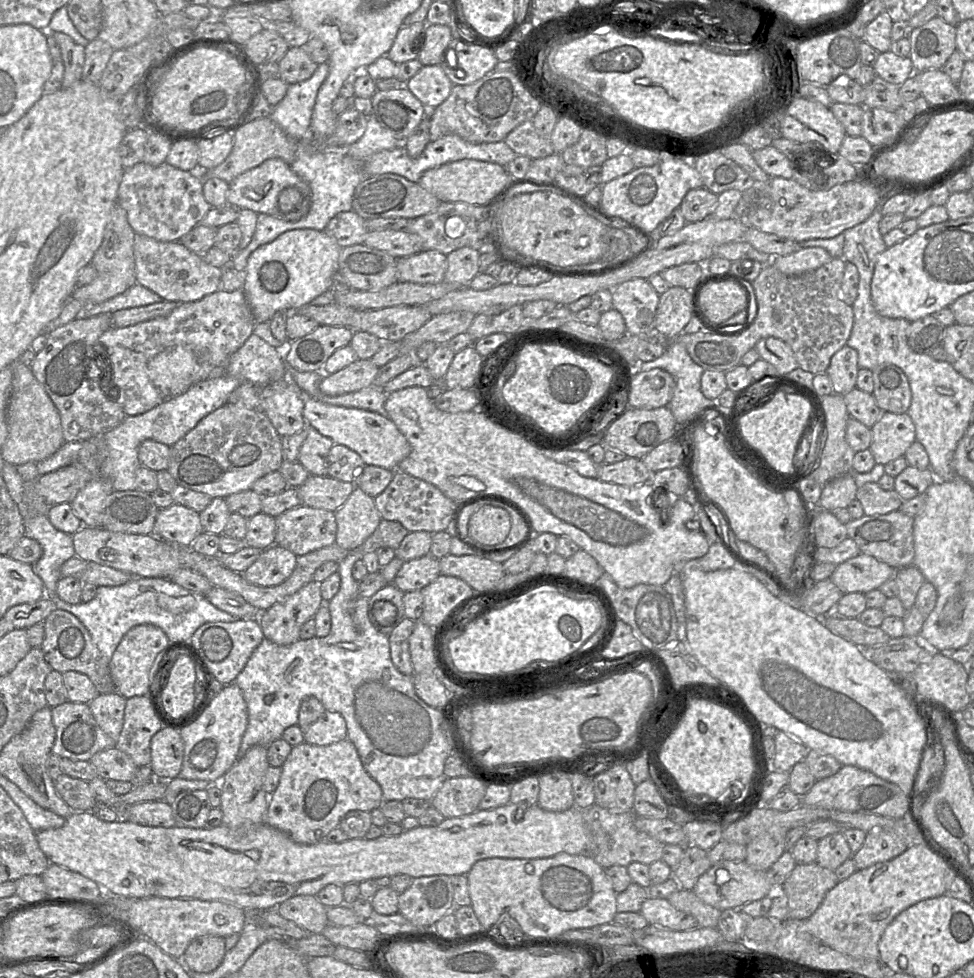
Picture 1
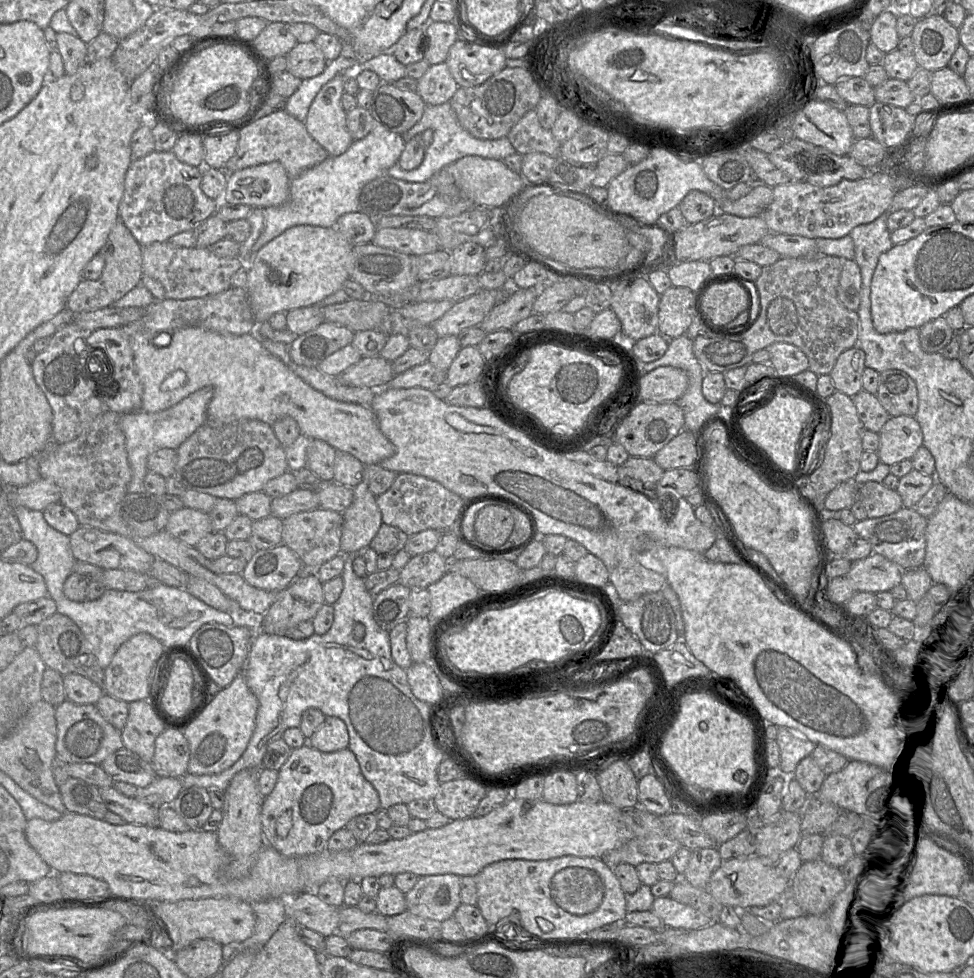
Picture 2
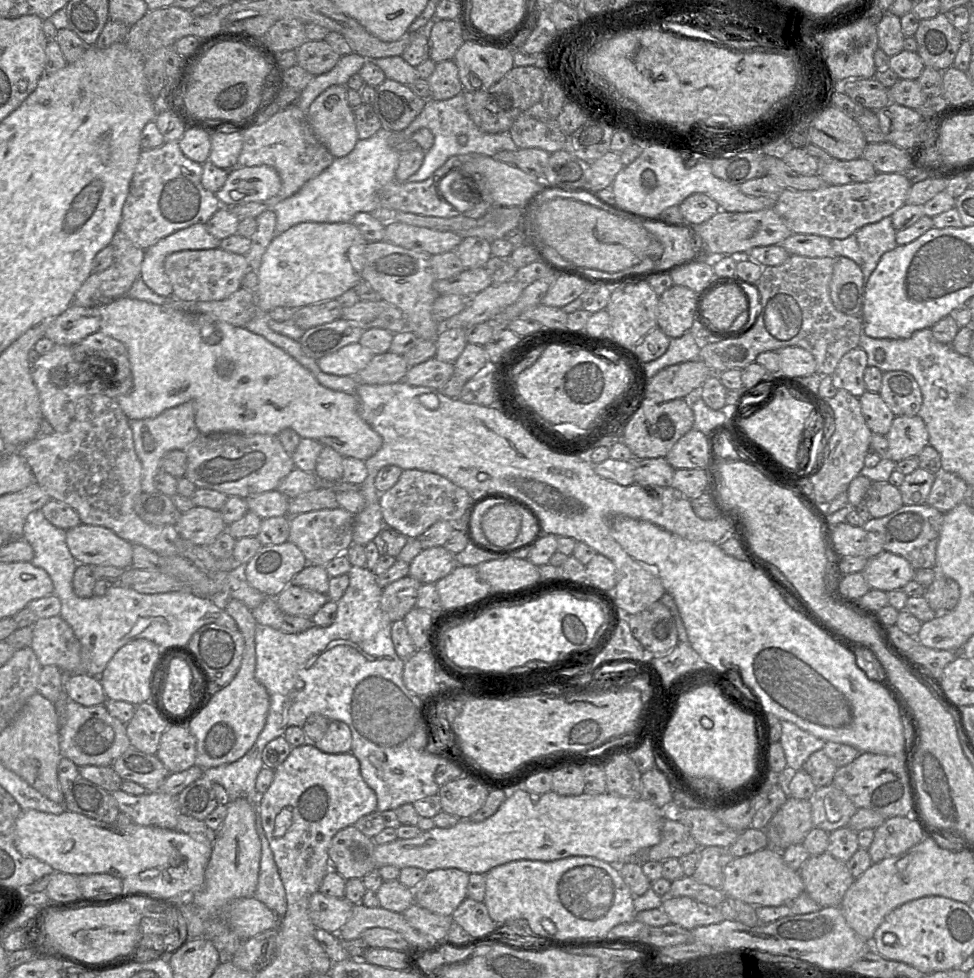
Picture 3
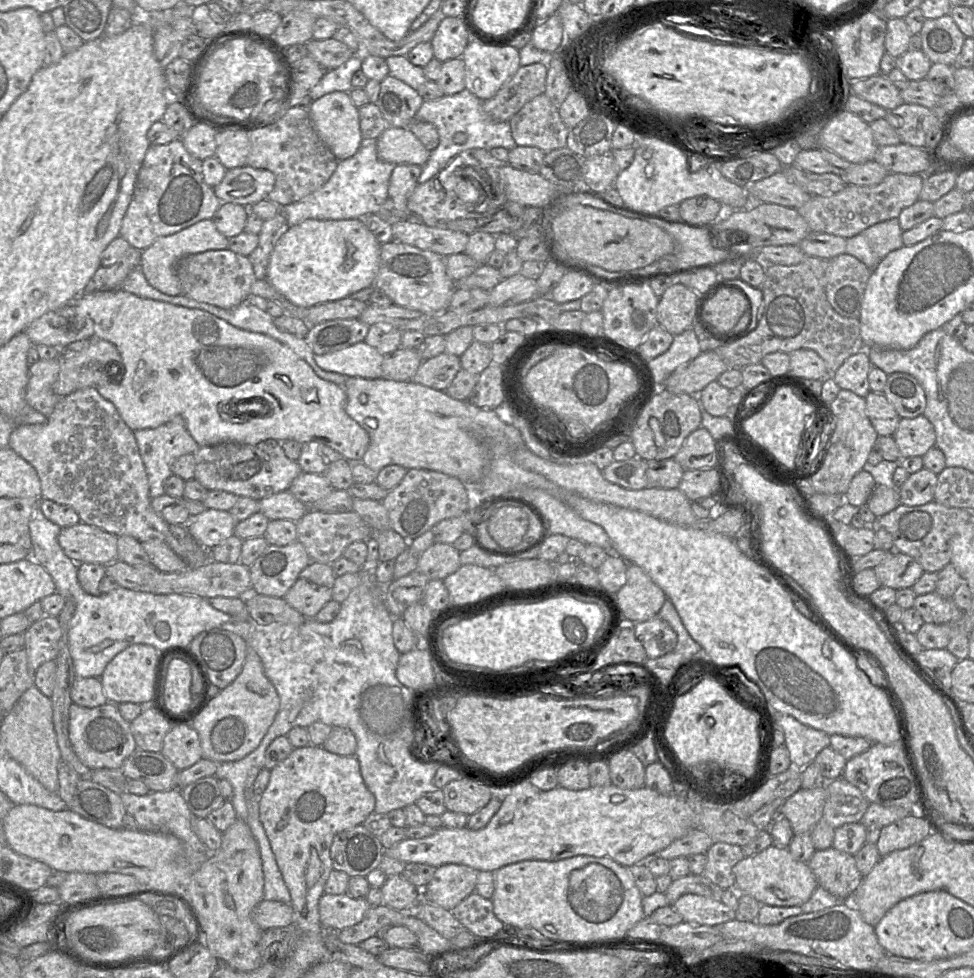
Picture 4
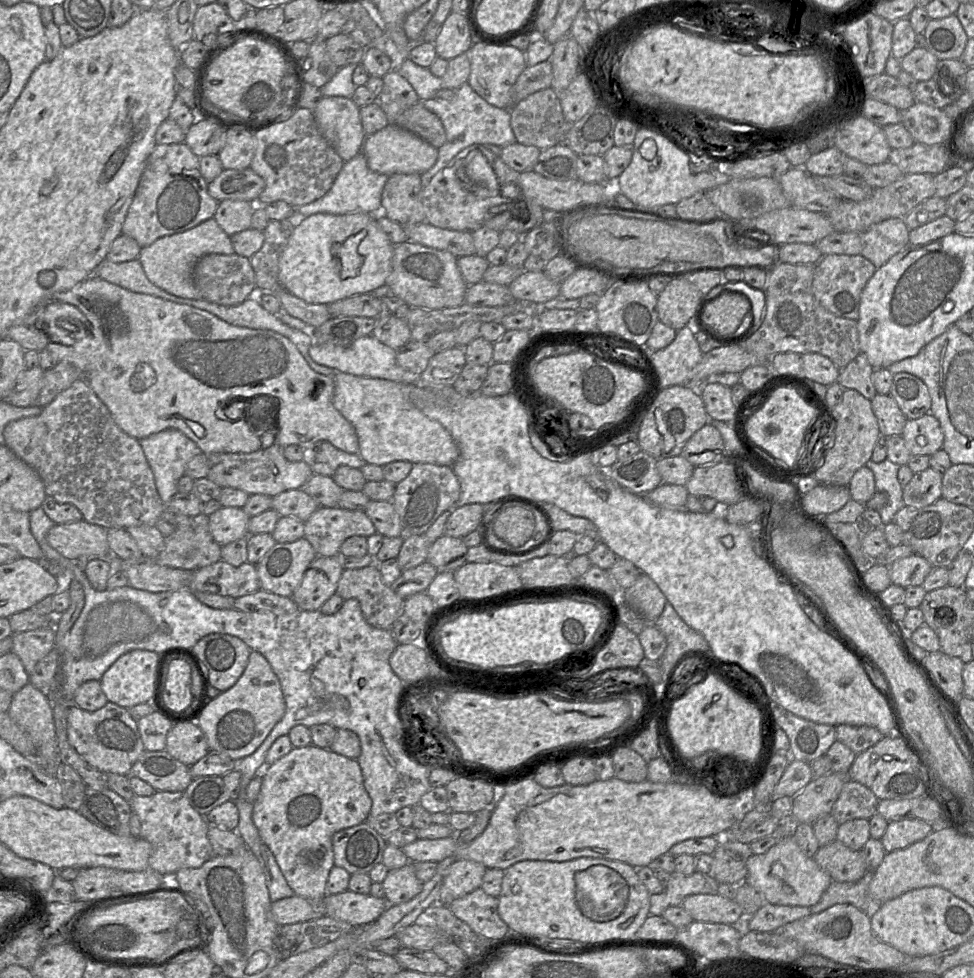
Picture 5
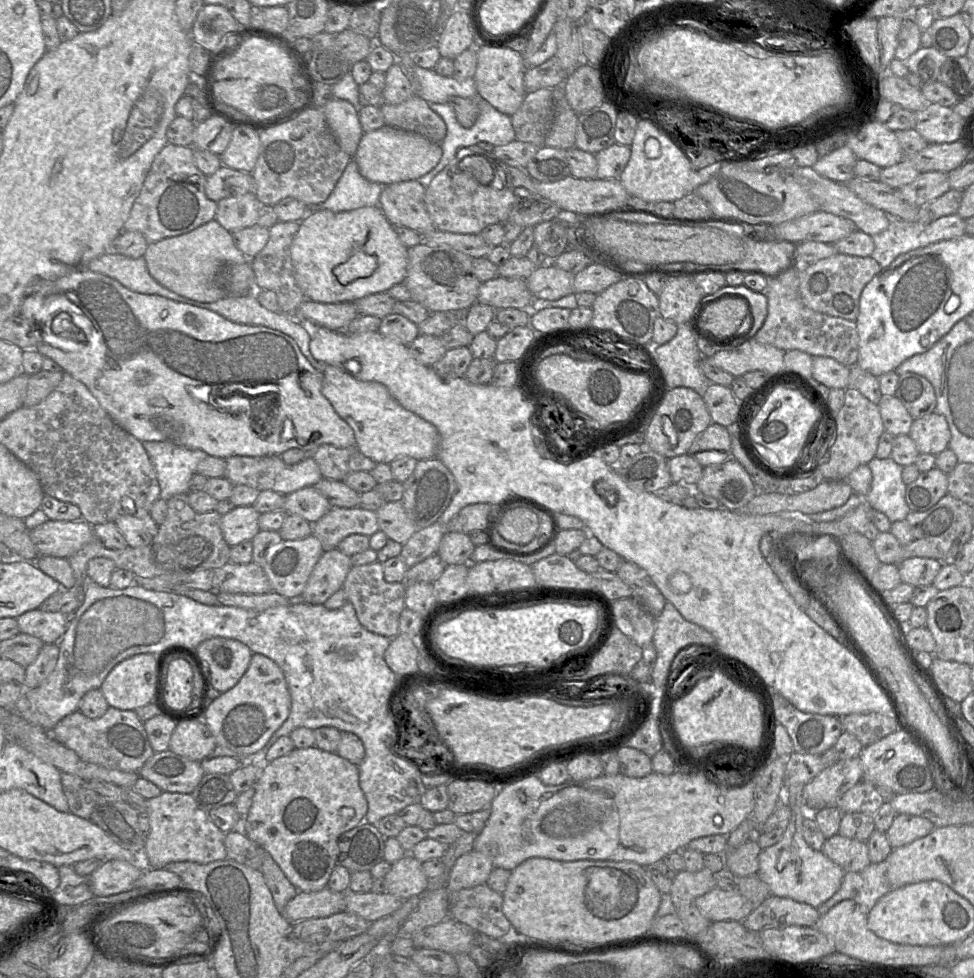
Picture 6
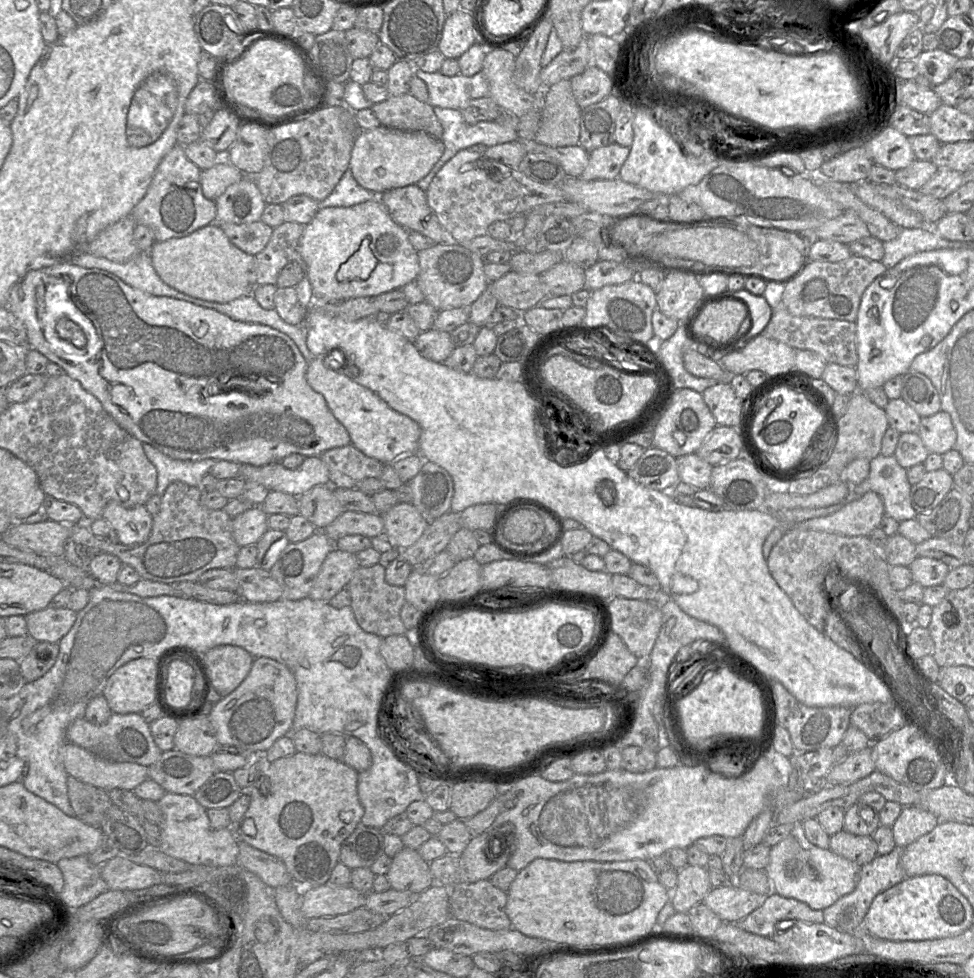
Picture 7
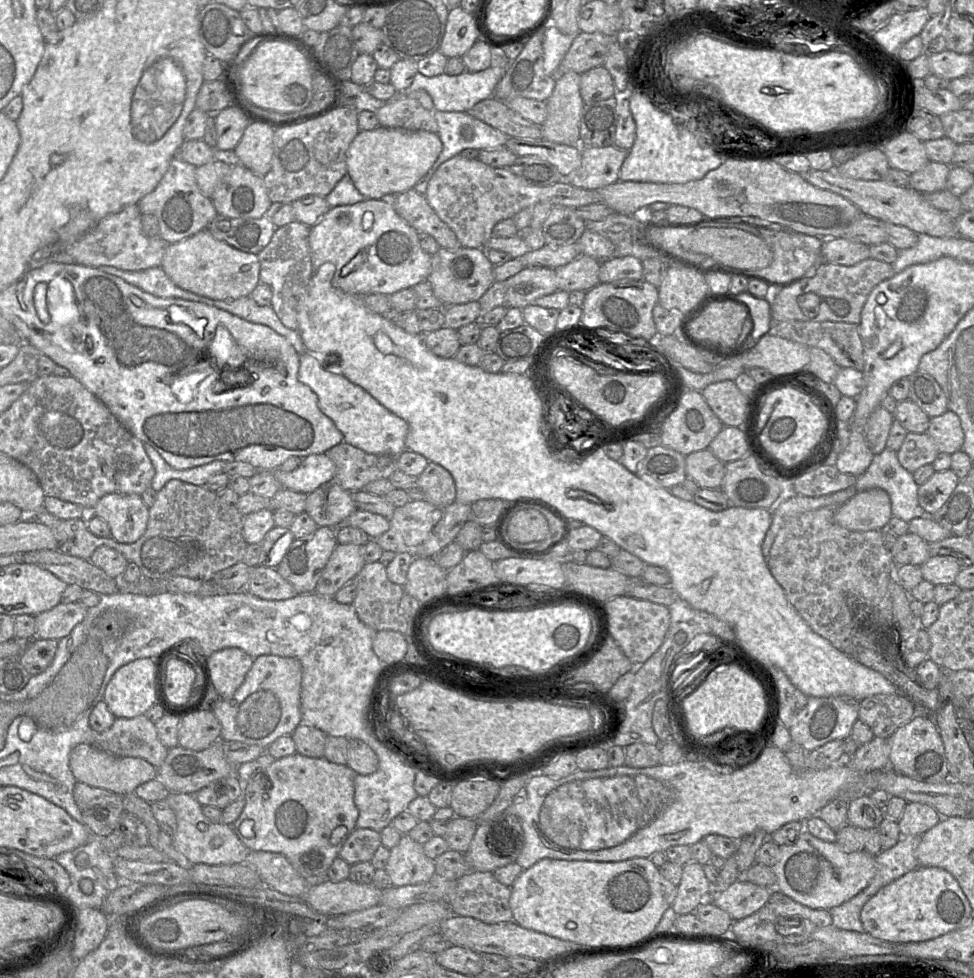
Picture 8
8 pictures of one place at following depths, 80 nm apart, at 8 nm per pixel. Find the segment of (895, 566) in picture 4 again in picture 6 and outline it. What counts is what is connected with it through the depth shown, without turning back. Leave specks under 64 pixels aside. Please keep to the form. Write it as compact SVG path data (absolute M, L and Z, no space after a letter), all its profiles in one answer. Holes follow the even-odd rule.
M913 557L896 564L902 583L917 586L932 585L943 563L931 558Z

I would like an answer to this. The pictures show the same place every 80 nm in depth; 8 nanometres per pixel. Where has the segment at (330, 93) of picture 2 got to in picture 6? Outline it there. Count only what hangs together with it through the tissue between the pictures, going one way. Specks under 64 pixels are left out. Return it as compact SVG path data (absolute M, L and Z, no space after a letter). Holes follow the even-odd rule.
M332 98L322 108L327 124L341 149L353 156L364 133L358 110L348 101Z

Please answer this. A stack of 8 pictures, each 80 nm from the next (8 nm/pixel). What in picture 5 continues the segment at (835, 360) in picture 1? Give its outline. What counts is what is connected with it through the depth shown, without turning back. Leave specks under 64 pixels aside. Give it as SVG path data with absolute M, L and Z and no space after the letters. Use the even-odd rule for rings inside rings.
M859 353L844 368L840 369L838 383L844 389L854 389L865 398L872 400L877 391L872 382L875 369L863 353Z

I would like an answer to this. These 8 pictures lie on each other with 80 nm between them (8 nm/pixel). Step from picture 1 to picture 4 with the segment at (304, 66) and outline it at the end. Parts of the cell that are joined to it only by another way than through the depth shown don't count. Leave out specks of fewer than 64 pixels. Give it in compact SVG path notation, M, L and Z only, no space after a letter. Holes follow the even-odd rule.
M333 37L325 40L311 39L305 45L308 54L325 70L339 67L354 55L354 52L346 44Z

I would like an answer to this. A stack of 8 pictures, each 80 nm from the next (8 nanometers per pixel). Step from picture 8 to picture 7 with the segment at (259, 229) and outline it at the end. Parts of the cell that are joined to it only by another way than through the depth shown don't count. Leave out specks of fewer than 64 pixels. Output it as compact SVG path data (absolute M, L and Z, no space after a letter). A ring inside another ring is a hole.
M261 220L243 224L217 224L233 245L253 256L265 248L273 232L273 228Z

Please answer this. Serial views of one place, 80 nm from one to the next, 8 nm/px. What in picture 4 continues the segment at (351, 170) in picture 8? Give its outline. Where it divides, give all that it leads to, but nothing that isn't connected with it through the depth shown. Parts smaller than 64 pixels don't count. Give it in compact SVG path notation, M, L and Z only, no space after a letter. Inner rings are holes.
M387 126L375 142L378 158L393 164L423 166L430 155L408 127Z

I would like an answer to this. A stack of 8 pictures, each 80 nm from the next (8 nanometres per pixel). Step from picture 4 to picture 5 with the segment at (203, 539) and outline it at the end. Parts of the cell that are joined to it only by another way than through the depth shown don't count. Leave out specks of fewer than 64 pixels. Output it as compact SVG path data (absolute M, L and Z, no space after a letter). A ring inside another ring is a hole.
M221 507L209 515L209 530L213 539L224 546L249 535L249 519L240 507Z

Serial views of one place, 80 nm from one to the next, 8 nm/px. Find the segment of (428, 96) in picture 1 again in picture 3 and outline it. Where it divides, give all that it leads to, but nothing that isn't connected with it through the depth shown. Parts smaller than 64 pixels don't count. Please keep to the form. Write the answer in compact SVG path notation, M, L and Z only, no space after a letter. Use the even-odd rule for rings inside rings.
M453 60L436 63L435 70L427 81L431 89L431 98L434 100L446 100L463 91L458 67Z

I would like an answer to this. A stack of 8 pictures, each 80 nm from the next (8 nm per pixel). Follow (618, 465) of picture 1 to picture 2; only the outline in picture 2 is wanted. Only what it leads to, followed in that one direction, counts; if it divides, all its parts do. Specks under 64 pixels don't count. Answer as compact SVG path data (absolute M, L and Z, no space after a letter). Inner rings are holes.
M629 457L617 467L618 483L634 490L655 492L664 470L656 464L653 458Z

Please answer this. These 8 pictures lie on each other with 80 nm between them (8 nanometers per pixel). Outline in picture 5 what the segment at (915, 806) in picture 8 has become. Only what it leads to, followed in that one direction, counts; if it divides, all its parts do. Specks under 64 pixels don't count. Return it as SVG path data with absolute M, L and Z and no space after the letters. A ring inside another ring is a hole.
M903 819L889 822L880 840L889 853L923 840L932 831L933 827L922 819Z

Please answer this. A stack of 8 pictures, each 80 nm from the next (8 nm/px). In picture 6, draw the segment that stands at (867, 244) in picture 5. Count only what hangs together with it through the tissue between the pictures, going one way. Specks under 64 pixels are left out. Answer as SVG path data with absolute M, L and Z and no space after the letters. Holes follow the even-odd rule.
M891 218L887 230L872 236L875 248L870 257L885 269L899 255L929 245L924 226Z

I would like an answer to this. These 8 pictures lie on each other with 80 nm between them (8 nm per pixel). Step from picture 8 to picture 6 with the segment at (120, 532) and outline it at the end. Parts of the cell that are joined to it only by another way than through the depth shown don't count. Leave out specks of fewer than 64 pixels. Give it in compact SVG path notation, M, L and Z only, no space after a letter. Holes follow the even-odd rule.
M121 515L114 523L133 548L150 544L158 532L158 525L150 515Z

